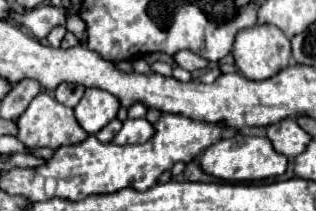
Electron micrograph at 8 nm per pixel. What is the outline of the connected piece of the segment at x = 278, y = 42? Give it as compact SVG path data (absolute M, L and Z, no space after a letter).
M262 24L238 32L232 56L248 80L266 80L288 66L292 50L280 28Z

